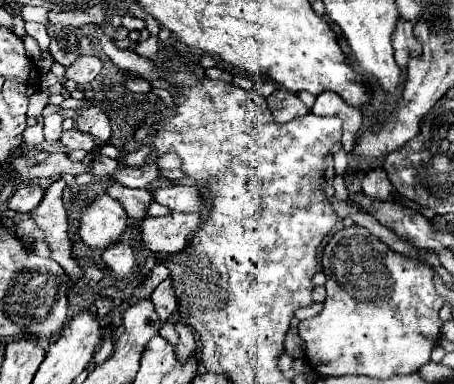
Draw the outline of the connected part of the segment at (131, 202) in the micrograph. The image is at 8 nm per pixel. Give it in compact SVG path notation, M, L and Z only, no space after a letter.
M112 183L112 185L108 185L108 191L106 191L108 195L112 195L114 199L118 199L122 205L124 205L124 209L126 209L126 213L130 215L130 217L134 217L134 219L138 219L136 221L136 227L132 227L132 231L134 231L134 235L138 237L138 251L140 249L144 249L144 245L142 245L142 241L140 241L140 223L142 223L142 219L146 217L146 209L148 209L148 205L152 203L152 195L150 195L150 191L148 189L130 189L130 187L124 187L124 185L120 185L120 183Z

